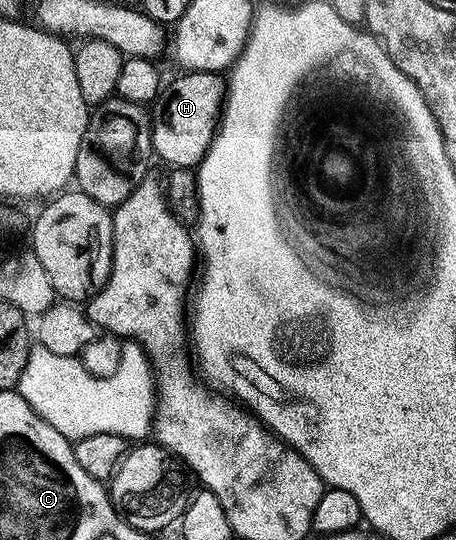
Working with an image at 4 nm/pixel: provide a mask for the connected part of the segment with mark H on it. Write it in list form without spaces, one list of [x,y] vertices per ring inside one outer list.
[[[184,72],[171,83],[166,82],[149,111],[154,156],[161,157],[174,168],[196,168],[215,134],[223,109],[224,92],[224,82],[214,72]]]

